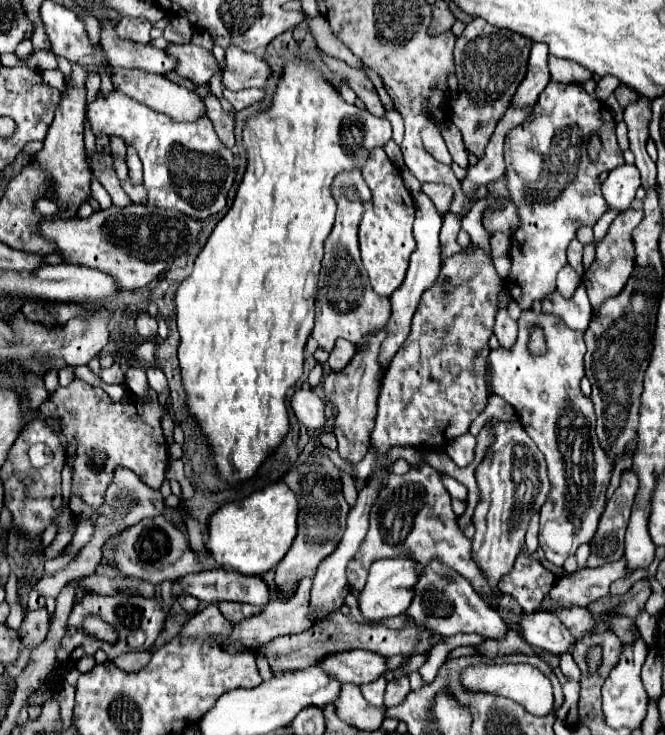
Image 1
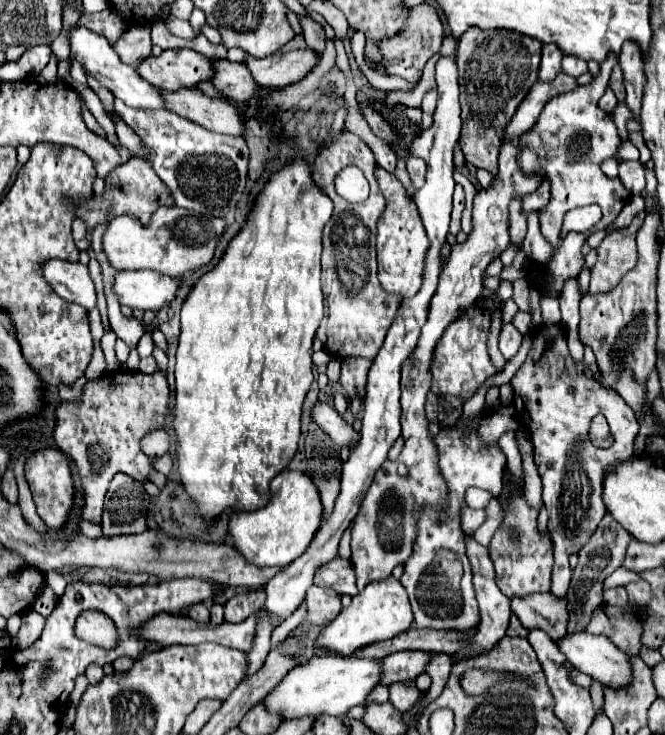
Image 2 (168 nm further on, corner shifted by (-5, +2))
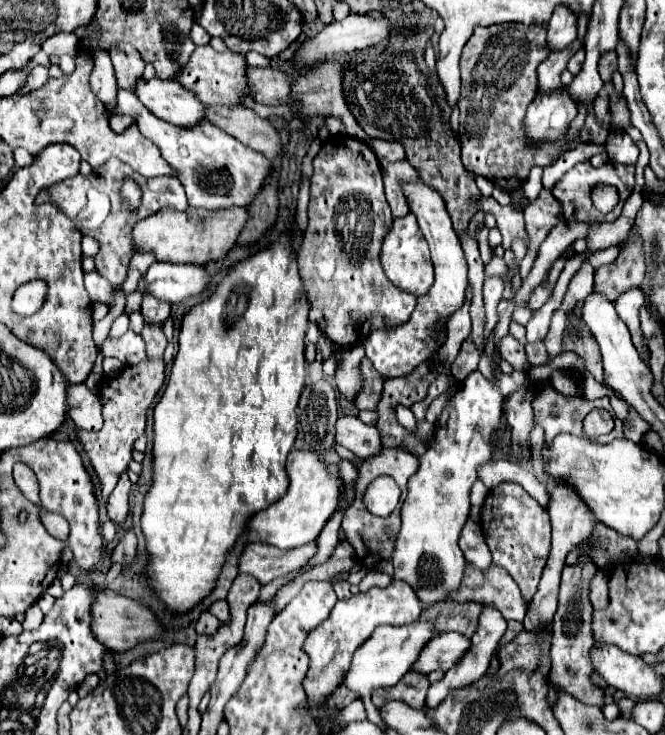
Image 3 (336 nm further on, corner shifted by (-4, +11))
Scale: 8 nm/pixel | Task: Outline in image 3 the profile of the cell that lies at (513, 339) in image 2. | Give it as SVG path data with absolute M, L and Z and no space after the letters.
M509 333L505 335L501 341L499 341L499 353L501 353L501 359L509 361L513 365L513 369L529 369L529 363L525 359L525 347Z

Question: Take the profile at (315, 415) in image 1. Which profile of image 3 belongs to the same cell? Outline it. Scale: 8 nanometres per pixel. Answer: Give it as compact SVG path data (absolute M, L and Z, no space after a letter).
M351 415L339 417L335 423L335 431L337 431L335 435L337 443L353 451L353 455L359 459L373 457L381 451L377 427L365 425L359 417L351 417Z

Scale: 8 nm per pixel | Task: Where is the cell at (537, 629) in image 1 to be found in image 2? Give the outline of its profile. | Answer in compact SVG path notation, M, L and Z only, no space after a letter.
M572 634L558 642L568 662L602 686L630 686L630 656L606 636Z

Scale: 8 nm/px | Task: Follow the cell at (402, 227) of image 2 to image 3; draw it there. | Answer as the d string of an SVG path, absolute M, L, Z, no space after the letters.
M413 213L405 217L397 217L391 223L389 233L383 239L383 249L381 249L381 265L389 281L413 295L423 295L429 291L429 285L433 285L433 263L429 259L429 245L421 233L421 227L417 223L417 217Z

